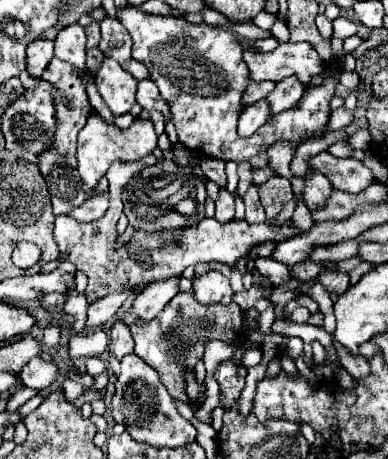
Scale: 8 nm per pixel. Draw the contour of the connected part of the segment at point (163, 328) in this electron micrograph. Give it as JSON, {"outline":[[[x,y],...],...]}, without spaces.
{"outline":[[[178,293],[172,297],[172,301],[164,307],[164,311],[154,317],[150,323],[134,323],[130,327],[134,337],[134,353],[150,365],[162,379],[162,385],[166,391],[174,397],[186,403],[184,383],[182,383],[182,371],[192,369],[198,359],[204,355],[204,343],[210,339],[220,339],[226,343],[234,343],[242,329],[242,309],[236,303],[228,305],[214,305],[214,307],[202,307],[200,303],[194,303],[194,295]]]}

